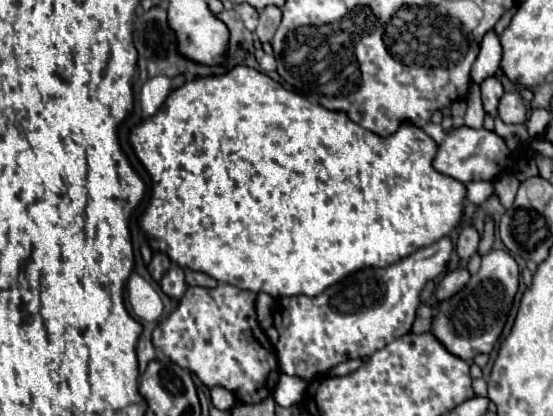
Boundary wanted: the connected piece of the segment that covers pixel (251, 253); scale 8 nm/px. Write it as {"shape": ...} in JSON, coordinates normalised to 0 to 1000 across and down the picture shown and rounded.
{"shape":[[[430,156],[420,171],[391,185],[351,190],[325,214],[311,219],[286,272],[235,320],[235,344],[260,392],[275,425],[275,474],[264,512],[257,517],[257,550],[275,589],[278,603],[297,603],[307,613],[315,632],[325,642],[340,642],[347,651],[373,656],[398,680],[412,680],[445,700],[459,704],[485,704],[488,714],[517,714],[517,709],[579,709],[600,680],[662,647],[662,642],[702,642],[741,608],[788,584],[792,575],[807,570],[821,546],[832,541],[843,483],[843,445],[792,416],[781,401],[781,382],[788,377],[792,349],[788,339],[770,325],[759,305],[745,305],[745,296],[731,296],[716,325],[687,329],[655,310],[618,267],[593,267],[590,257],[564,252],[546,228],[517,219],[506,200],[492,195],[485,180]]]}

